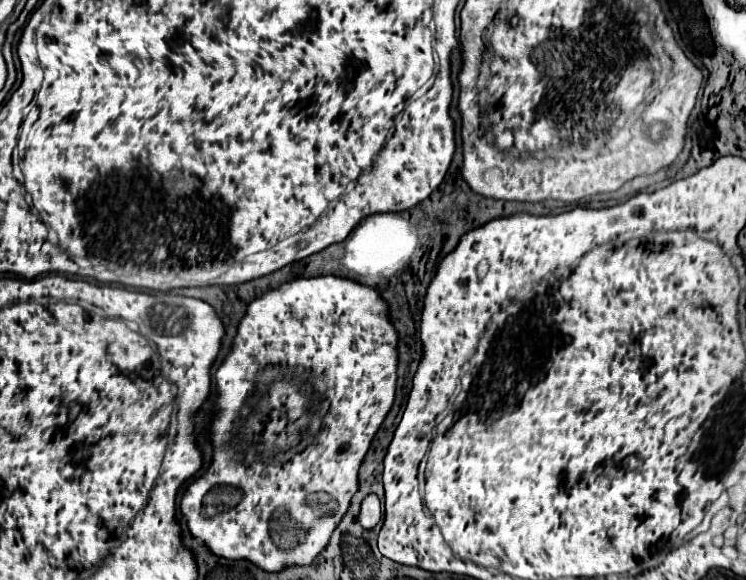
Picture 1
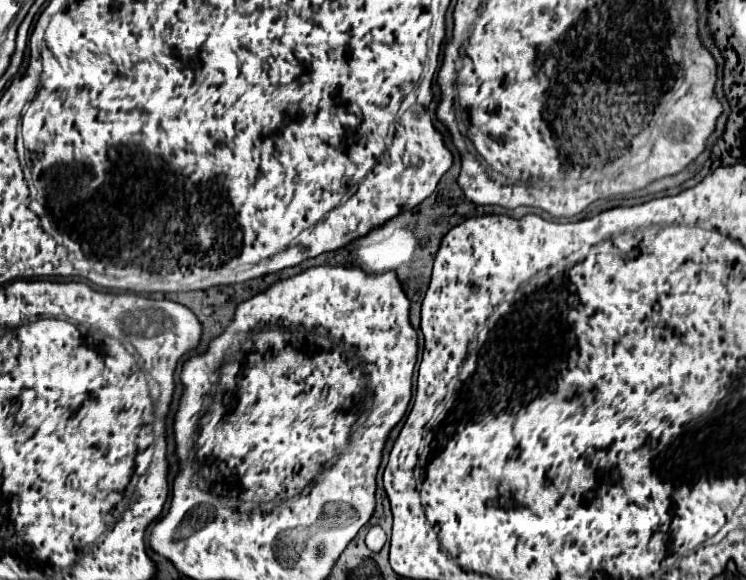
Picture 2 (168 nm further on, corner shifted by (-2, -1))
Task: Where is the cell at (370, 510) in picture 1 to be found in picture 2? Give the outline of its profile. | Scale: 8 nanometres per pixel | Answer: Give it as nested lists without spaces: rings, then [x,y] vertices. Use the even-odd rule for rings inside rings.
[[[373,527],[373,529],[369,531],[369,535],[367,535],[367,547],[369,547],[373,553],[379,553],[379,551],[383,549],[385,541],[387,541],[387,537],[385,537],[385,531],[383,531],[381,527]]]

